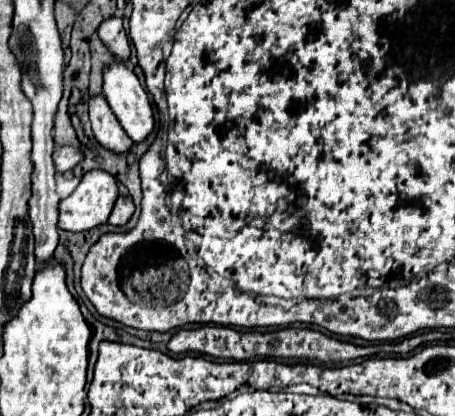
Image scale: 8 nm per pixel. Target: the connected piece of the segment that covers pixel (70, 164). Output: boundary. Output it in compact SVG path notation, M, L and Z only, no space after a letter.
M57 147L53 153L53 163L55 163L57 173L65 173L65 171L73 169L81 159L83 159L81 151L77 151L73 147Z

